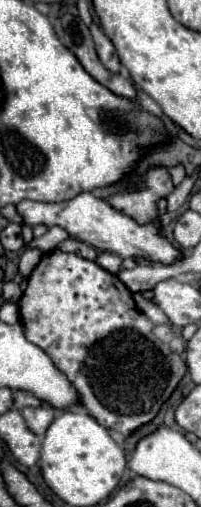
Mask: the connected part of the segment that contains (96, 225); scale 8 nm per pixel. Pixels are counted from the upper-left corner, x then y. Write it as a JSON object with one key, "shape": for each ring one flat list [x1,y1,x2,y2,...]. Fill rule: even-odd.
{"shape":[[80,193,78,197,74,197,70,201,62,201,62,203,20,201,16,205,16,209,24,217,26,225,30,225,30,227,36,227,40,223,44,223,44,225,60,225,70,233,70,237,74,237,78,241,84,241,84,243,90,243,98,251,116,253,120,257,156,261,156,263,162,263,162,265,172,265,172,263,184,259,180,249,176,249,168,241,168,237,162,233,158,221,150,221,150,223,140,225,132,217,128,217,126,213,116,211,104,199,98,199,92,193]]}

